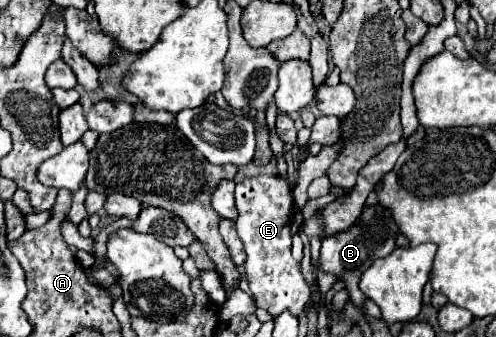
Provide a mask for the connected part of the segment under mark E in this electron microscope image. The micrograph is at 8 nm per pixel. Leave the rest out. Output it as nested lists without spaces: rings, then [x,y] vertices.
[[[246,177],[236,185],[236,229],[246,251],[246,275],[250,281],[250,291],[258,307],[266,309],[272,317],[282,311],[300,315],[310,299],[310,289],[300,273],[300,263],[292,257],[292,195],[288,183],[282,177]]]

